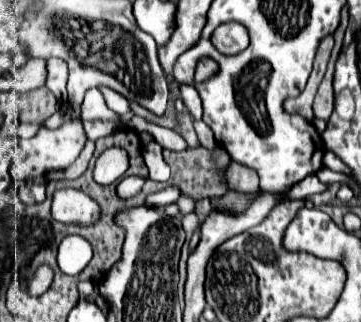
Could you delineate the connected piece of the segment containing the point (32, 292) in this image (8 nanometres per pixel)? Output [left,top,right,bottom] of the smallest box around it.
[27,264,53,296]

